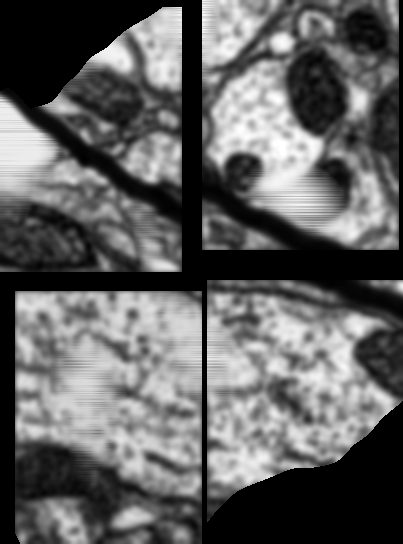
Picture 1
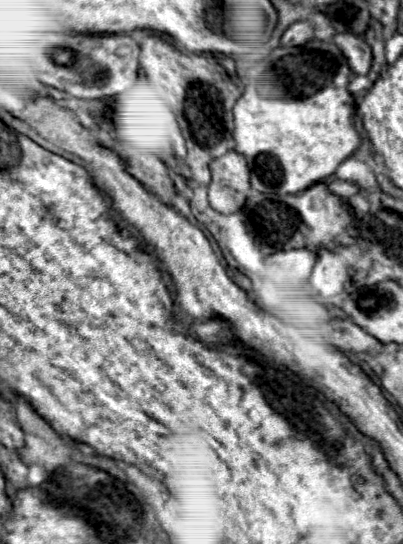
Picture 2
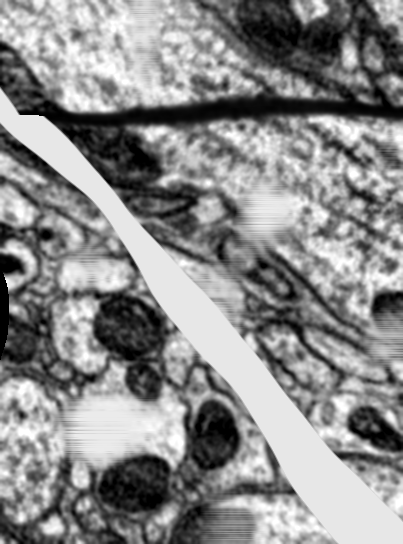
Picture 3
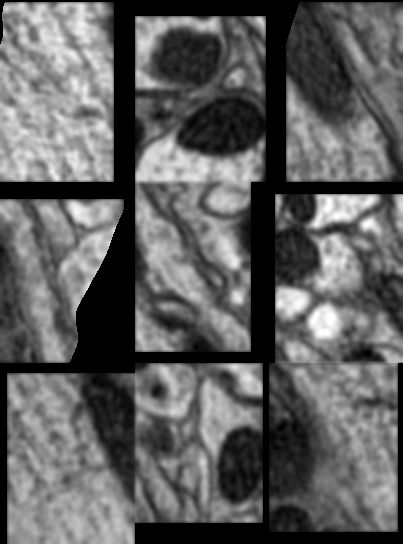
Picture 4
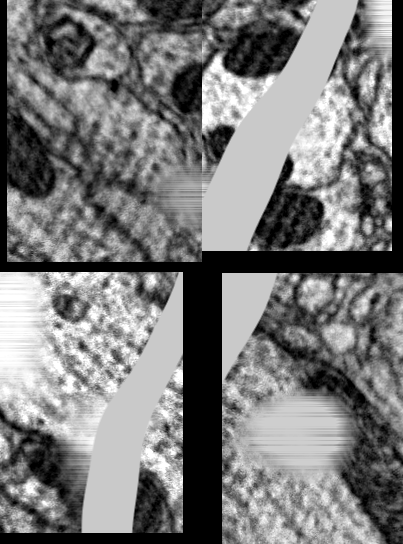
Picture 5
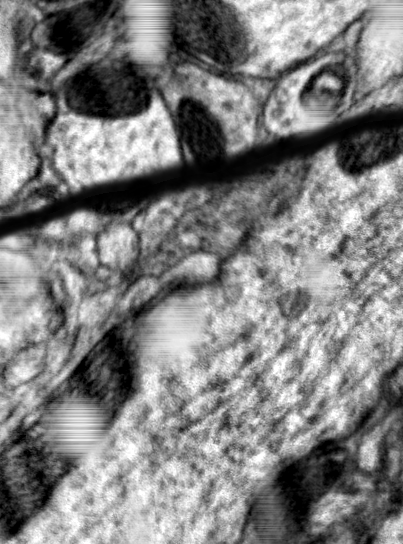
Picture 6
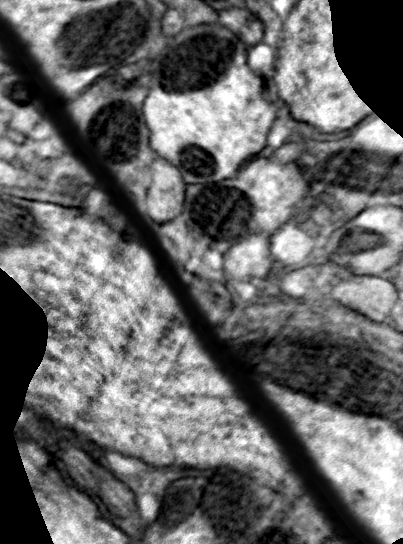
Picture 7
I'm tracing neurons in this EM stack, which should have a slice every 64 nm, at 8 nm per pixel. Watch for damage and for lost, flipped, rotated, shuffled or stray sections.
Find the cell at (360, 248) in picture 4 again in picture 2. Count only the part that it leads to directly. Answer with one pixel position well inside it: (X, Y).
(339, 188)

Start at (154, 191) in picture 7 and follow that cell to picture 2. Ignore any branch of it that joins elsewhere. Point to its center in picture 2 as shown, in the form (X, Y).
(230, 187)

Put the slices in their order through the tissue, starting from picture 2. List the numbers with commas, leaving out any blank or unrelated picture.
2, 4, 7, 3, 1, 6, 5

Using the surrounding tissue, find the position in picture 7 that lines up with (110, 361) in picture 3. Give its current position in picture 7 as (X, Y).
(234, 176)

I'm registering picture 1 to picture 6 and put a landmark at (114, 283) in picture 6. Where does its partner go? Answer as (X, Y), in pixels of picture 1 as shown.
(116, 206)

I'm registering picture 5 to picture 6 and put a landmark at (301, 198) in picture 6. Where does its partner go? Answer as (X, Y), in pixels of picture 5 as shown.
(92, 215)

